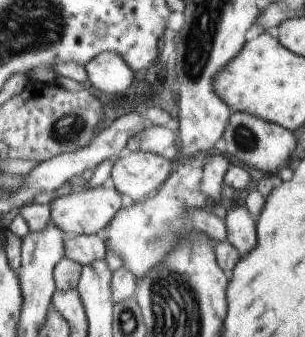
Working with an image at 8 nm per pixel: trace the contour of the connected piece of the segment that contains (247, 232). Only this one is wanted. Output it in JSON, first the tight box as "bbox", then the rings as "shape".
{"bbox":[223,199,256,256],"shape":[[[240,199],[227,212],[223,223],[225,224],[227,243],[231,244],[240,256],[248,254],[256,244],[256,238],[254,238],[255,221],[247,208],[242,206]]]}

